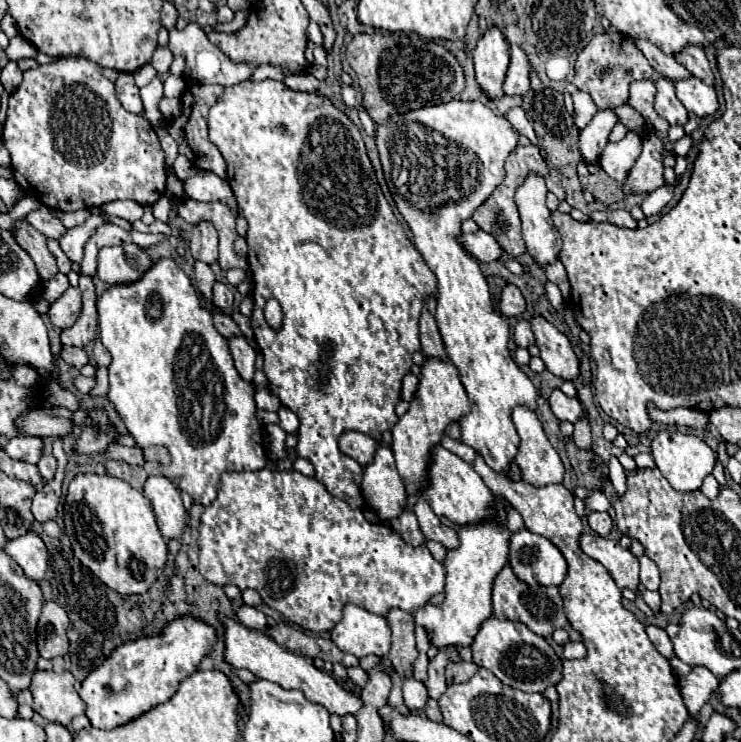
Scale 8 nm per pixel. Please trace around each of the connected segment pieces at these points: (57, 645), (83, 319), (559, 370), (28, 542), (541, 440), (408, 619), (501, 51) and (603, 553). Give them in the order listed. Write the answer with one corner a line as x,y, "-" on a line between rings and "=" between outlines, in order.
47,601
37,625
37,647
41,657
53,659
57,655
67,655
67,627
69,617
65,609
53,601
=
81,273
79,275
79,289
83,293
83,313
73,327
61,331
63,345
73,345
73,347
85,347
97,335
97,309
95,309
93,277
87,277
=
533,317
531,325
535,333
535,345
541,349
541,359
545,367
561,379
575,381
579,375
579,359
569,339
543,317
=
27,531
25,535
7,541
5,551
23,567
25,575
29,575
35,581
41,581
47,571
47,547
43,539
35,531
=
517,405
511,413
515,429
521,437
515,463
521,467
523,479
535,487
563,481
563,463
551,447
537,413
525,405
=
391,609
387,615
387,623
393,631
393,643
389,651
389,659
397,673
405,679
411,675
411,663
417,657
415,649
415,633
413,633
413,617
407,611
401,609
=
499,27
487,29
473,51
475,79
489,99
503,97
503,81
509,67
509,43
=
583,533
579,537
579,547
599,563
603,563
611,573
621,589
631,589
637,593
639,585
639,561
637,557
629,551
619,547
617,541
605,539
597,533

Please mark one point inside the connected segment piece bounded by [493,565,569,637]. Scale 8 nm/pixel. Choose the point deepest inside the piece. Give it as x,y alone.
540,609

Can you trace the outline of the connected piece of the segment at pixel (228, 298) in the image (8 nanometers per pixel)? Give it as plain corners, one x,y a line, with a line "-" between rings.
215,283
215,287
213,287
213,299
211,299
211,301
213,301
215,307
223,309
225,313
231,313
231,307
233,307
233,293
229,291
227,285

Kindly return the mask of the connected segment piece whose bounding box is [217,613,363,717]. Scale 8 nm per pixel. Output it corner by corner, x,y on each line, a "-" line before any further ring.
219,613
217,617
219,617
219,621
225,627
225,661
231,667
235,667
235,669
249,669
255,677
265,679
265,681
273,681
273,683
281,685
283,689
299,689
299,691
303,691
303,695
311,703
323,705
329,713
335,713
339,717
345,717
345,715
353,715
355,717
361,711
363,701
361,701
359,695
347,691
341,683
337,683
333,679
333,675
317,669
303,655
283,649
269,635
265,635
263,631
249,629
245,625
241,625
239,621
225,617
223,613

